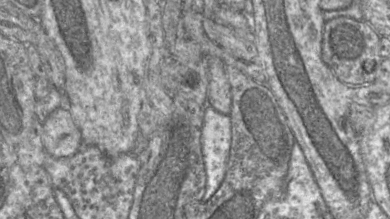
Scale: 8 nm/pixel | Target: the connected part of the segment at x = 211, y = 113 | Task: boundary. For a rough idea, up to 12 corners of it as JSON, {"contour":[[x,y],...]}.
{"contour":[[208,105],[201,147],[205,203],[226,173],[232,139],[229,115]]}

